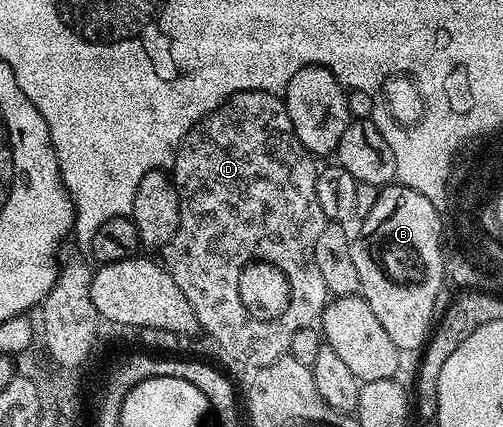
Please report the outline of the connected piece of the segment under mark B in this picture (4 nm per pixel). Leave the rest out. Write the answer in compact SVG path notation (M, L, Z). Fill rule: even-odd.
M389 185L379 190L376 205L372 205L368 214L361 216L360 222L362 228L359 229L358 236L353 236L350 252L352 265L356 265L356 274L360 277L358 290L362 298L368 301L368 305L372 305L372 313L376 313L380 325L384 325L388 337L392 337L399 351L425 348L436 319L434 306L438 303L442 282L446 283L448 279L442 251L442 215L439 208L432 201L428 201L428 197L416 193L416 189Z

